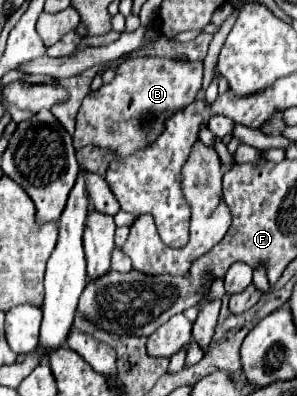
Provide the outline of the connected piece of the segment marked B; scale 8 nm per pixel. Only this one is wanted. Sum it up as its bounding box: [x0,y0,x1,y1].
[73,58,203,156]

